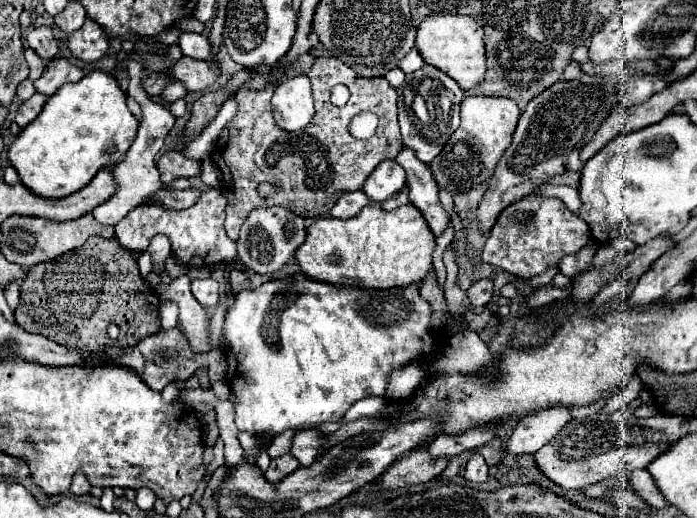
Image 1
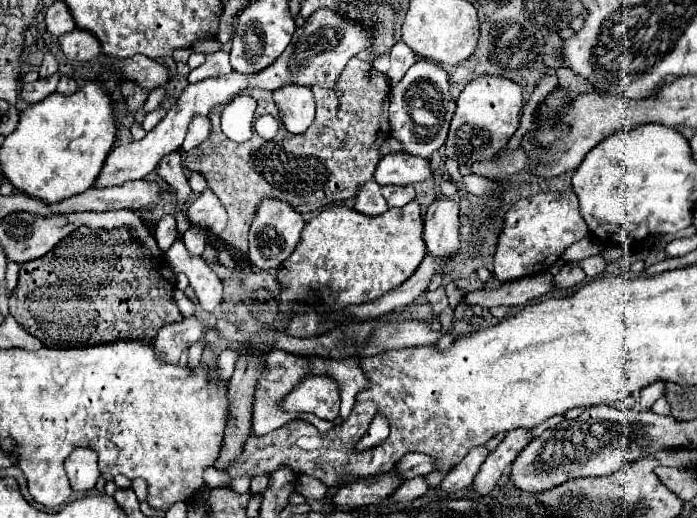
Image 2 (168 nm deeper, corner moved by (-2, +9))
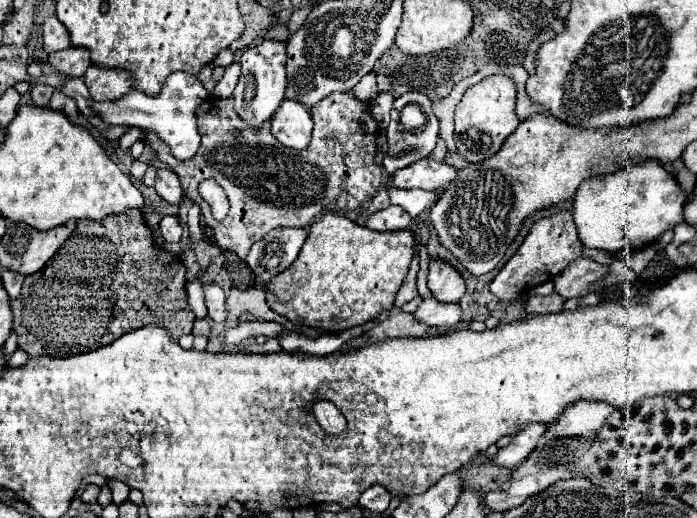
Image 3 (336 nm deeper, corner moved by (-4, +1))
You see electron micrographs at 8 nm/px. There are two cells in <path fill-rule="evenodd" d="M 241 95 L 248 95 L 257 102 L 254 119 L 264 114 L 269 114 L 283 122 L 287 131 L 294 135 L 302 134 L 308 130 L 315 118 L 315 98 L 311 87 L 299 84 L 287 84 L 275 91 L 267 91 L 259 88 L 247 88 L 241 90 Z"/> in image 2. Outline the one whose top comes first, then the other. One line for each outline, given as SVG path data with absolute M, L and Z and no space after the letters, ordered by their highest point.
M287 84L273 91L273 99L281 120L294 135L308 130L315 118L315 98L311 87Z
M247 88L241 90L241 95L248 95L257 102L257 107L254 113L254 119L257 119L264 114L269 114L276 119L279 119L277 106L273 99L273 91L267 91L259 88Z

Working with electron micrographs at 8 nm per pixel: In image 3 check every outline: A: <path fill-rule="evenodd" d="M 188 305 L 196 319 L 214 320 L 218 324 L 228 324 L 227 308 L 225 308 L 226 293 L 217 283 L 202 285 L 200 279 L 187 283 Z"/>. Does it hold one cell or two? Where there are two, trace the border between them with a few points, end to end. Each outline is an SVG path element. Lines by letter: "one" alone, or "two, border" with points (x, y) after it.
A: two, border (203, 285), (204, 303), (208, 317)

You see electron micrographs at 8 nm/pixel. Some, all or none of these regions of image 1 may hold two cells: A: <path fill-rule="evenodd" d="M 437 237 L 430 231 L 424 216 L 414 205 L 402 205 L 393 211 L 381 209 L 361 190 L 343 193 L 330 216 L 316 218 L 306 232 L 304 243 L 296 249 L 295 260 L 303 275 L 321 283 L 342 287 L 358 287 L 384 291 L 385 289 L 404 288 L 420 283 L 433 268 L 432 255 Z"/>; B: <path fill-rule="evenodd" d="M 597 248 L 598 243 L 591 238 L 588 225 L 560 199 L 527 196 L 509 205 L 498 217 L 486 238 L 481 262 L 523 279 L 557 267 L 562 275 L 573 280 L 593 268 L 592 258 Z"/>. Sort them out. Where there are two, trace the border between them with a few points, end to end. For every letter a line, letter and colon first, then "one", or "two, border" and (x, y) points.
A: two, border (373, 204), (364, 207), (352, 218), (344, 219), (330, 216)
B: two, border (592, 239), (577, 252), (565, 255), (557, 263), (557, 266)

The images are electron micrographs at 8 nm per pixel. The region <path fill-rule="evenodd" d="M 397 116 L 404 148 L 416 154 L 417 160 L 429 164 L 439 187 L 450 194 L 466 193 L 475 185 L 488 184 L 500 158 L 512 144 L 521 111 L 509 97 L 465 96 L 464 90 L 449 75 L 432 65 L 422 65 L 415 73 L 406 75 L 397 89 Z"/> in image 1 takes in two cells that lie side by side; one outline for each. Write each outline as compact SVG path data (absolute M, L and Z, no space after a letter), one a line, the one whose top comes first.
M422 65L415 73L406 75L397 89L397 116L404 148L416 154L417 160L431 164L460 126L460 104L464 90L449 75L432 65Z
M465 96L460 104L460 126L429 164L436 184L450 194L466 193L475 185L488 184L500 158L512 144L520 116L519 106L509 97Z

